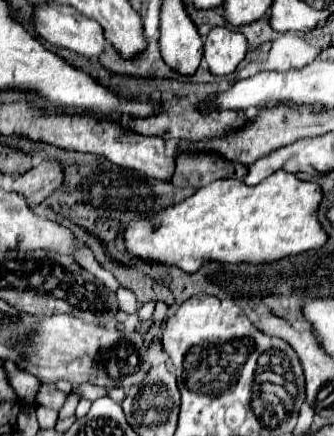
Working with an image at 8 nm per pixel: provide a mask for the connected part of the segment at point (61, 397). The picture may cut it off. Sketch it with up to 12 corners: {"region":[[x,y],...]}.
{"region":[[41,384],[37,406],[61,410],[67,394],[55,384]]}

